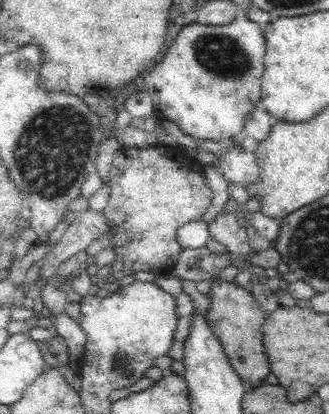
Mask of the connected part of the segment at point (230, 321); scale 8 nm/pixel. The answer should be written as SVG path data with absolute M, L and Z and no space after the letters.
M210 280L210 282L211 309L205 315L207 324L217 336L217 340L221 342L229 363L238 373L241 381L245 385L257 387L271 373L263 347L261 330L267 312L260 307L247 288L237 285L234 280L232 282Z

